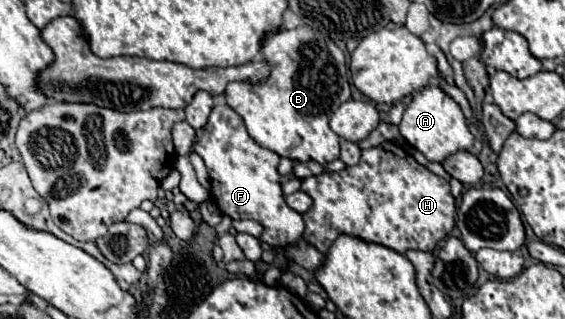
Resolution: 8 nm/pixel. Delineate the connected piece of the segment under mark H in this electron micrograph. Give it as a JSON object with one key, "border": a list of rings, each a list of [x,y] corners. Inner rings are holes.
{"border":[[[395,143],[365,149],[359,165],[345,167],[339,173],[303,179],[301,191],[313,199],[311,209],[303,215],[305,223],[313,223],[313,233],[303,233],[303,239],[323,255],[339,235],[379,243],[401,255],[411,249],[433,251],[455,225],[455,199],[449,181],[419,165]]]}

